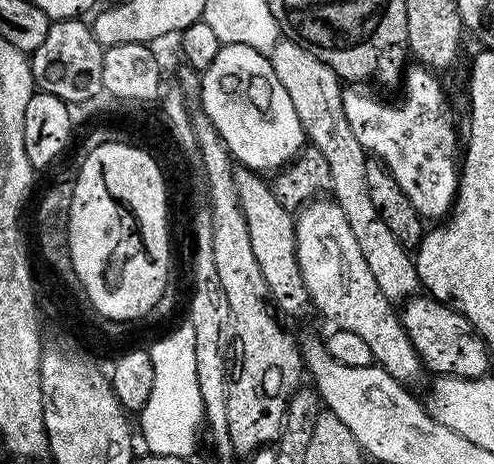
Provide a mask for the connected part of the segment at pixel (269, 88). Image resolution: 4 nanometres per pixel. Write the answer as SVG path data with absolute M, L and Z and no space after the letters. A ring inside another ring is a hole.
M250 46L220 47L218 58L200 76L198 103L226 142L232 160L257 174L268 174L292 163L305 147L304 128L298 122L286 86L278 82L271 59Z

